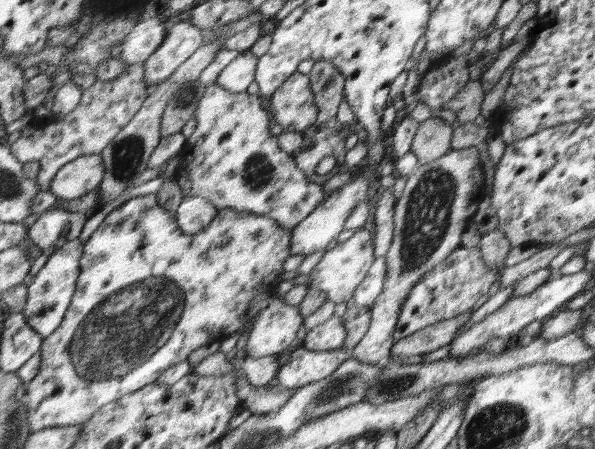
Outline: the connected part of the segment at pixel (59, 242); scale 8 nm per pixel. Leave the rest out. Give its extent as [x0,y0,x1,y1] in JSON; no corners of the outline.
[30,209,90,255]

